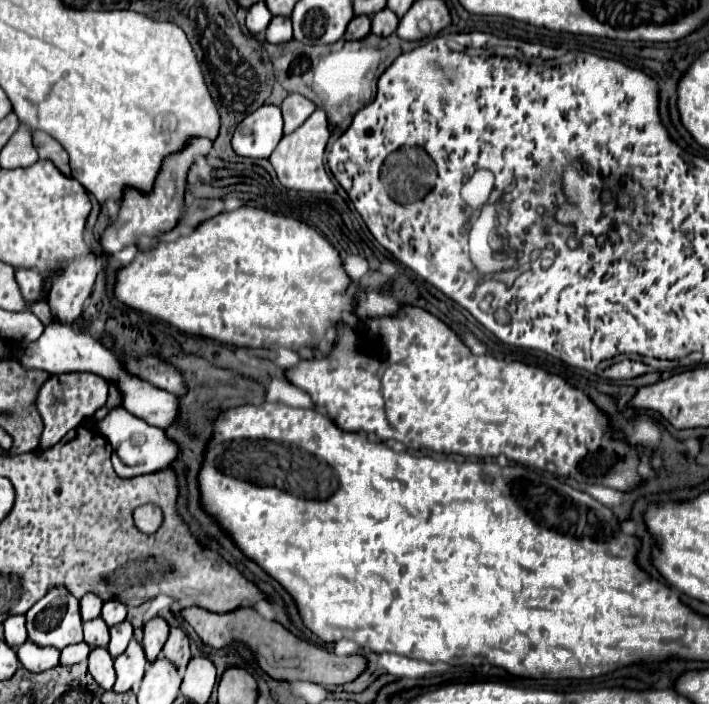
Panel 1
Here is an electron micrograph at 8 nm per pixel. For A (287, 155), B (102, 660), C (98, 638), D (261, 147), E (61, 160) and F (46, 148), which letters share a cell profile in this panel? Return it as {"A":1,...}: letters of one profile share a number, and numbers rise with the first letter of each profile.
{"A":1,"B":2,"C":3,"D":4,"E":5,"F":5}

